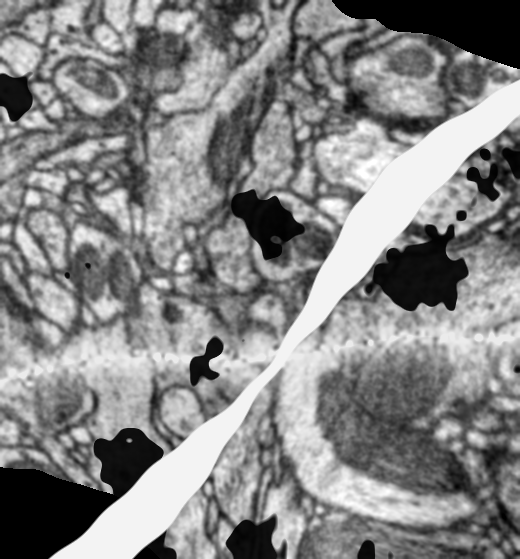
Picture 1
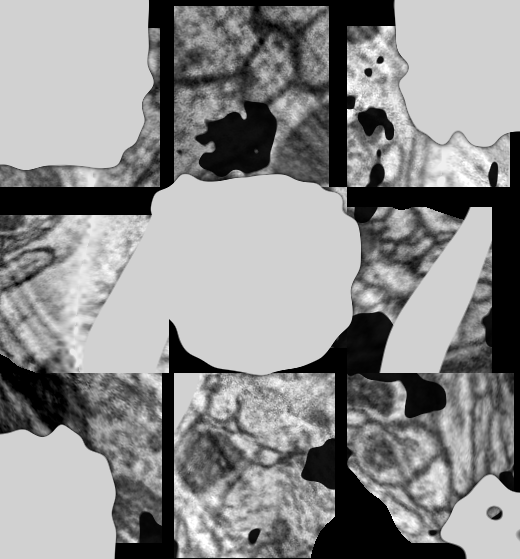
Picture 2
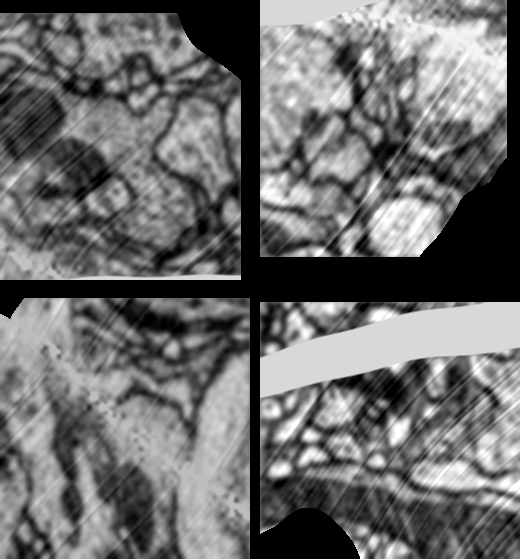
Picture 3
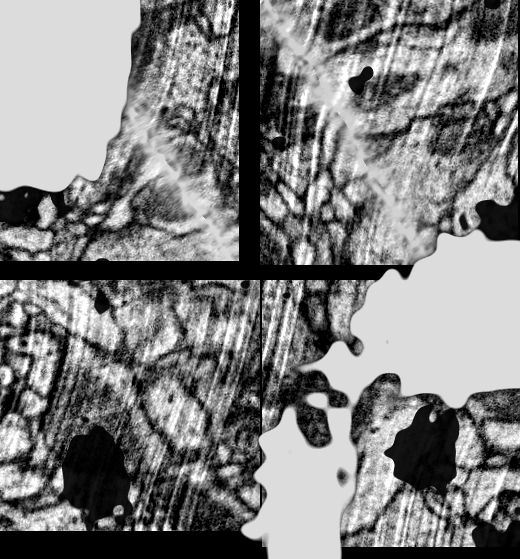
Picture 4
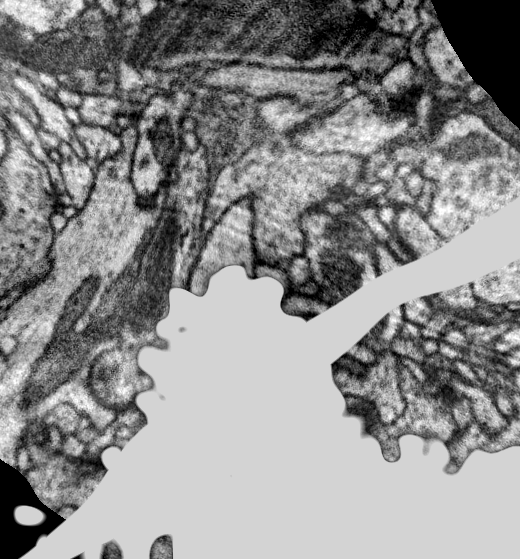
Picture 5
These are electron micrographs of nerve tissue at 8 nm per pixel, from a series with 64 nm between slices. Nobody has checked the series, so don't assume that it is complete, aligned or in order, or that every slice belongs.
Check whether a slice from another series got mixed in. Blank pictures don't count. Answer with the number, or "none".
2

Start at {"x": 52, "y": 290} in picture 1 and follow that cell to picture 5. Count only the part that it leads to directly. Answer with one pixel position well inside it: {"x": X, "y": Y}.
{"x": 78, "y": 179}

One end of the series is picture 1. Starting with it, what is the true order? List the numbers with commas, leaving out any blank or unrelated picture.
1, 4, 3, 5

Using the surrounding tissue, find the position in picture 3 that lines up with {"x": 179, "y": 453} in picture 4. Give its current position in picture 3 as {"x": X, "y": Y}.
{"x": 399, "y": 486}

